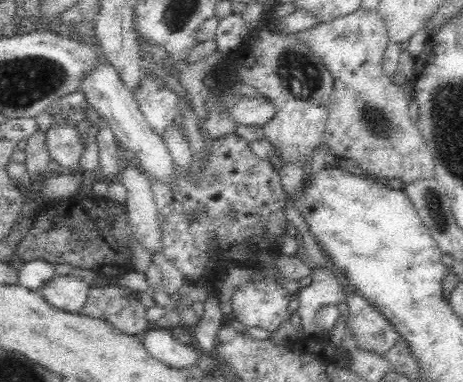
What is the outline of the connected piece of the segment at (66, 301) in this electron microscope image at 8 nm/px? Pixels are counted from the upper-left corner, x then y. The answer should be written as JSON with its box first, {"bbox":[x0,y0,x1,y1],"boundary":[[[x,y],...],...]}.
{"bbox":[36,275,91,313],"boundary":[[[56,275],[36,293],[42,295],[52,307],[68,313],[79,313],[88,301],[91,286],[74,276]]]}

